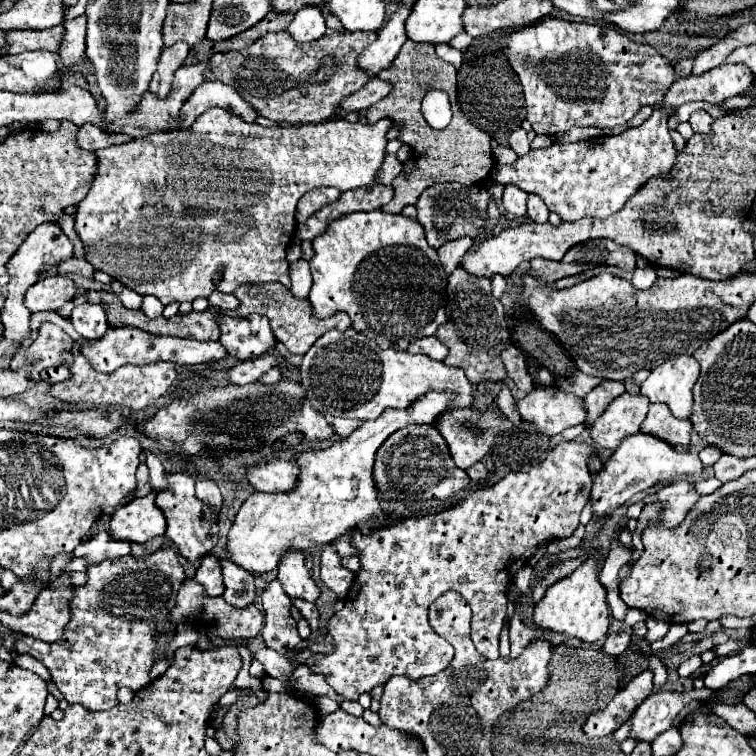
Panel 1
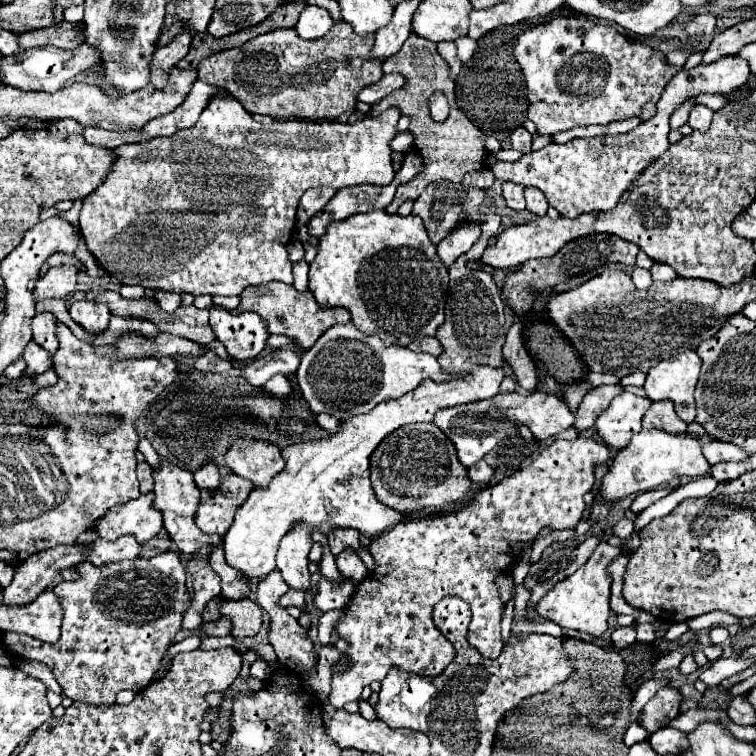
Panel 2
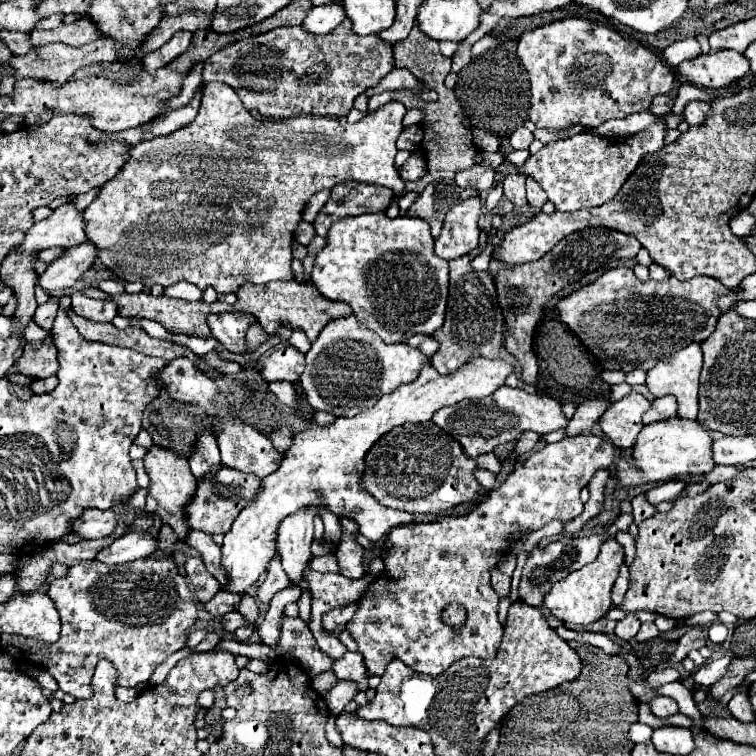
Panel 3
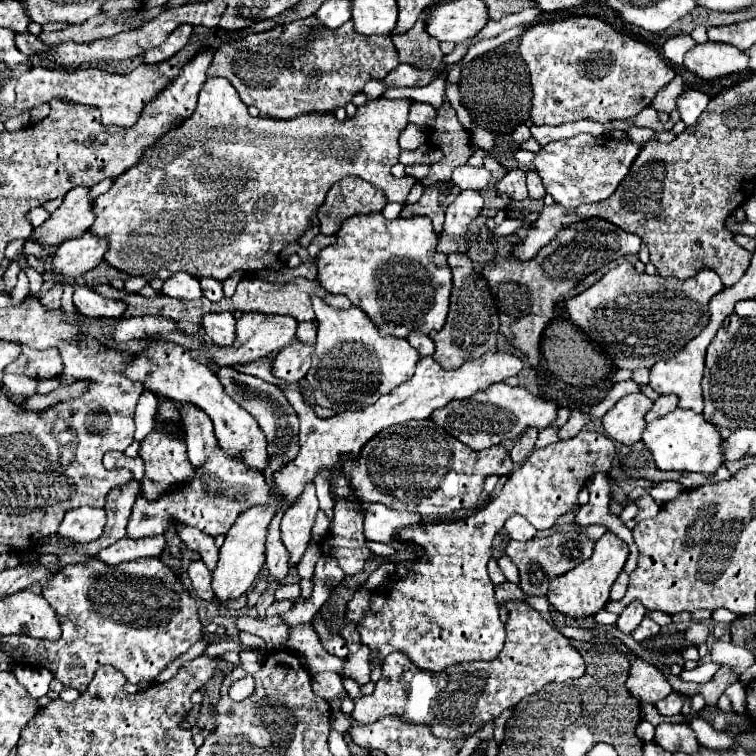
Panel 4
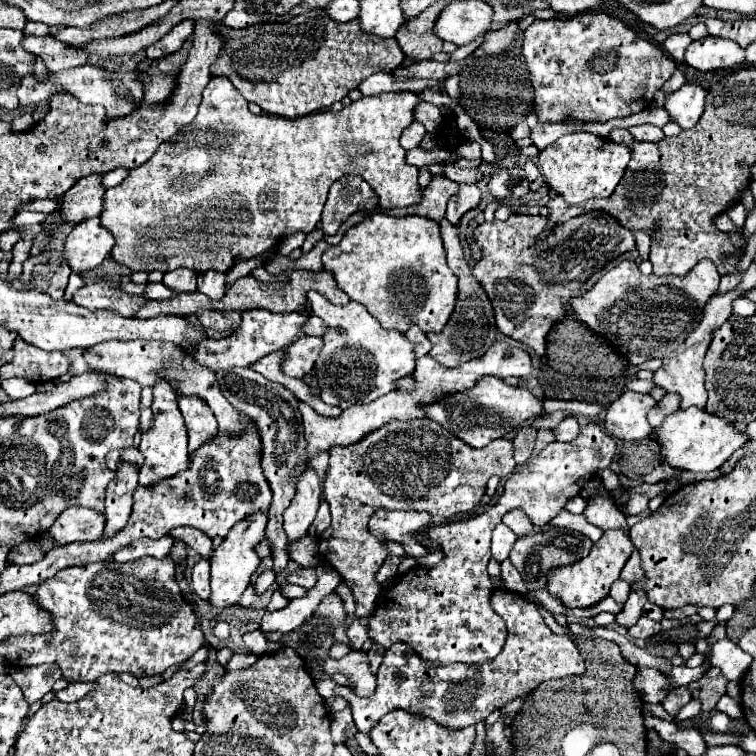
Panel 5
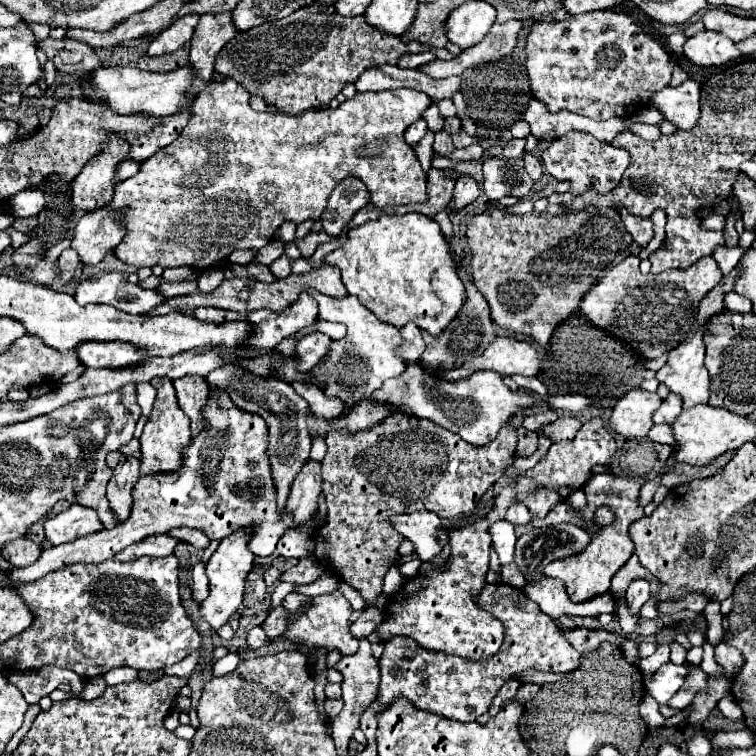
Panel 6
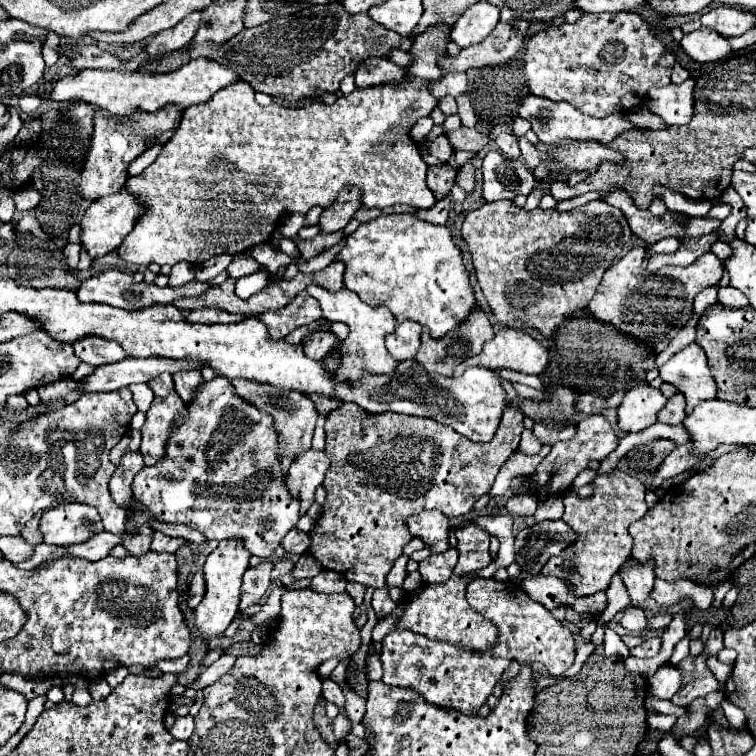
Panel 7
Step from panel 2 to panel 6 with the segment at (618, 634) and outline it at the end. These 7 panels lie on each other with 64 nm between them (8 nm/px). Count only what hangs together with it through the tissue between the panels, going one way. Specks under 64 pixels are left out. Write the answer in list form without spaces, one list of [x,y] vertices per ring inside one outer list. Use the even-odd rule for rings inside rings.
[[[636,578],[630,582],[628,590],[626,590],[626,604],[630,608],[632,614],[638,614],[642,604],[648,602],[650,598],[650,582],[644,578]]]

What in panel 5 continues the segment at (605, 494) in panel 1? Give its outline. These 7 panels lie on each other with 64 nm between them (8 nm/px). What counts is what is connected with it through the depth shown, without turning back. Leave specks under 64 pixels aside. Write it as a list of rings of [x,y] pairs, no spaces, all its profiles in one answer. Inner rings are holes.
[[[688,408],[678,410],[664,420],[658,428],[652,430],[652,438],[662,446],[662,456],[672,468],[690,470],[690,472],[712,472],[724,460],[728,460],[738,448],[748,440],[736,424],[706,412],[704,408]]]

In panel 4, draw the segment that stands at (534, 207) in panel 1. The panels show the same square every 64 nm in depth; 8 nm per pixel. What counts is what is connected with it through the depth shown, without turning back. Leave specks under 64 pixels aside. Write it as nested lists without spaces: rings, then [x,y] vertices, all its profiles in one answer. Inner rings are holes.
[[[526,170],[526,176],[528,176],[528,194],[530,194],[530,198],[544,198],[546,192],[544,192],[540,176],[536,176],[536,172],[532,172],[532,170]]]

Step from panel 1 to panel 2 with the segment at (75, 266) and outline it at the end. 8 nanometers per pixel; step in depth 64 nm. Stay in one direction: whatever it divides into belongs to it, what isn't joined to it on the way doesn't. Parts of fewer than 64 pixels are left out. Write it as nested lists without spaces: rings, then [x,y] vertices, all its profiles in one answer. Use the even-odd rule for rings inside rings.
[[[54,252],[50,258],[48,258],[48,264],[50,266],[60,266],[60,264],[76,264],[84,270],[84,266],[80,264],[80,260],[74,256],[74,254],[64,254],[64,252]]]

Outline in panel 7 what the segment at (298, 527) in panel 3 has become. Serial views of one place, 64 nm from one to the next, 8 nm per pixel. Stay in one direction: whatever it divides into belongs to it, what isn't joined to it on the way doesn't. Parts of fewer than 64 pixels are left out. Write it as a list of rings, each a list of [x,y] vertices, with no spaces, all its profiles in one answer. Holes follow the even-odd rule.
[[[304,450],[300,456],[290,464],[288,470],[288,490],[292,496],[300,500],[300,512],[306,514],[310,504],[314,502],[314,492],[322,484],[326,472],[330,468],[328,454],[324,450]]]

